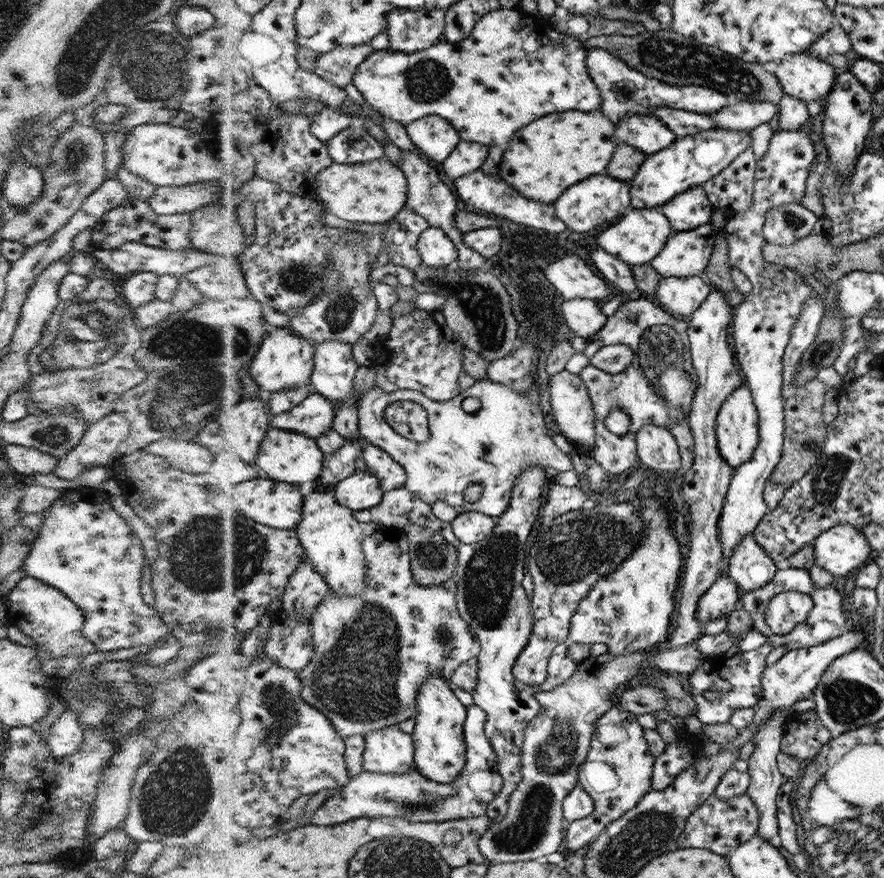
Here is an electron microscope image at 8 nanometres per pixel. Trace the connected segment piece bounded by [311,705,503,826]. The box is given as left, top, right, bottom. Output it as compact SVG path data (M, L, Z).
M469 706L467 726L465 734L468 744L468 766L464 769L464 774L460 775L460 779L452 781L452 783L444 784L440 781L432 780L422 772L420 767L412 768L407 773L382 773L380 771L364 770L353 777L353 780L347 786L343 786L340 791L328 799L322 808L318 808L318 812L314 812L312 823L318 826L336 826L344 824L351 820L362 818L403 818L410 822L448 822L451 820L467 819L487 814L487 808L496 798L498 792L503 787L503 778L495 768L499 762L495 749L492 748L488 737L485 735L486 712L479 706Z

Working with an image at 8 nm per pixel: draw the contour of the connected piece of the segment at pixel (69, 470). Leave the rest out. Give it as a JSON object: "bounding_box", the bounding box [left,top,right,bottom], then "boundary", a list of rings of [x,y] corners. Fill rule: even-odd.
{"bounding_box":[54,412,130,481],"boundary":[[[112,412],[103,418],[100,418],[97,422],[88,425],[85,434],[79,441],[79,444],[72,448],[71,452],[68,452],[64,458],[60,458],[54,474],[58,478],[65,481],[76,481],[80,474],[82,474],[86,468],[96,468],[96,466],[104,467],[113,462],[119,457],[118,449],[119,445],[124,441],[124,438],[128,435],[130,423],[128,423],[120,414]]]}

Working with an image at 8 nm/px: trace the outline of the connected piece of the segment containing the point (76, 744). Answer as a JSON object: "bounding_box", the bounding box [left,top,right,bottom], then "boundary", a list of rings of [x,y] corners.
{"bounding_box":[46,708,83,758],"boundary":[[[66,708],[60,718],[52,724],[46,740],[51,749],[62,758],[74,754],[80,748],[83,742],[83,728],[70,708]]]}

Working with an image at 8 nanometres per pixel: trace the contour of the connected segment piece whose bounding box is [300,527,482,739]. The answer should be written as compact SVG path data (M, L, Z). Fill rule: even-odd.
M380 527L364 539L364 552L368 556L368 591L352 597L331 589L314 613L312 631L317 650L312 663L300 671L303 693L308 703L334 721L336 729L346 739L352 735L368 736L368 733L416 718L420 714L420 687L424 687L428 677L442 673L452 680L460 667L477 658L482 651L479 637L460 612L457 579L435 587L421 585L415 579L408 531L403 527Z

